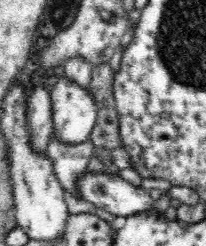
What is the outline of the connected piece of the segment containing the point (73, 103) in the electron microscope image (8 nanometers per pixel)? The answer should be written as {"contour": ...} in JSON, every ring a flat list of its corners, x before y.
{"contour":[[69,78,50,88,53,141,81,144,89,141,96,123,97,108,88,89,79,88]]}

